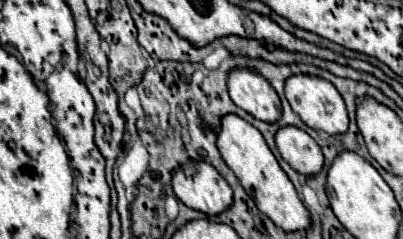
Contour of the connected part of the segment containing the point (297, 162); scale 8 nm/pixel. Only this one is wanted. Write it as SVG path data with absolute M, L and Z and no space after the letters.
M282 126L276 132L276 146L280 156L302 176L310 178L322 170L324 156L308 132L296 126Z

